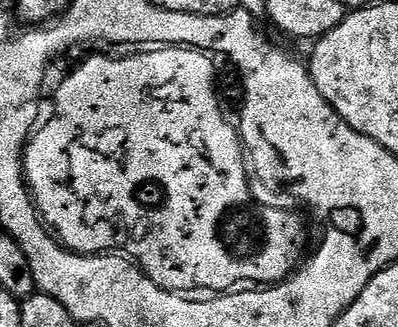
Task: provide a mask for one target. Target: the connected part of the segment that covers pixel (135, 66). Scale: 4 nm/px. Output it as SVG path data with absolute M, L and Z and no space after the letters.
M157 46L152 50L141 50L138 56L125 56L122 60L112 60L109 56L89 56L61 85L57 88L57 97L53 104L57 109L49 121L42 123L30 136L25 145L25 182L29 186L29 194L37 207L37 213L46 228L57 237L63 248L78 252L81 256L109 254L120 250L128 259L136 262L146 276L152 278L158 286L168 292L193 294L196 288L202 288L205 294L224 294L238 286L272 286L288 280L302 263L301 251L305 248L305 224L293 212L284 212L273 206L273 219L269 220L269 240L265 250L250 260L236 262L227 250L220 245L217 227L221 216L228 207L238 204L245 198L245 191L251 187L247 175L247 157L238 129L229 125L225 112L221 109L221 100L217 97L217 72L208 55L198 52L196 48L175 48Z

